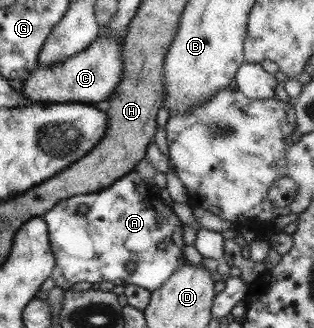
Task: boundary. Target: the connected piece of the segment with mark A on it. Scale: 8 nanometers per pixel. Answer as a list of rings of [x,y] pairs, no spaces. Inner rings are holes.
[[[134,169],[101,191],[59,200],[41,217],[48,229],[51,253],[55,260],[50,277],[55,286],[62,290],[69,290],[78,281],[90,284],[109,281],[113,285],[137,286],[150,292],[161,287],[176,267],[187,262],[182,252],[182,223],[173,214],[171,207],[163,204],[159,195],[148,189]],[[79,205],[87,205],[84,215],[77,214]],[[128,261],[136,263],[133,273],[125,271],[124,265]]]

